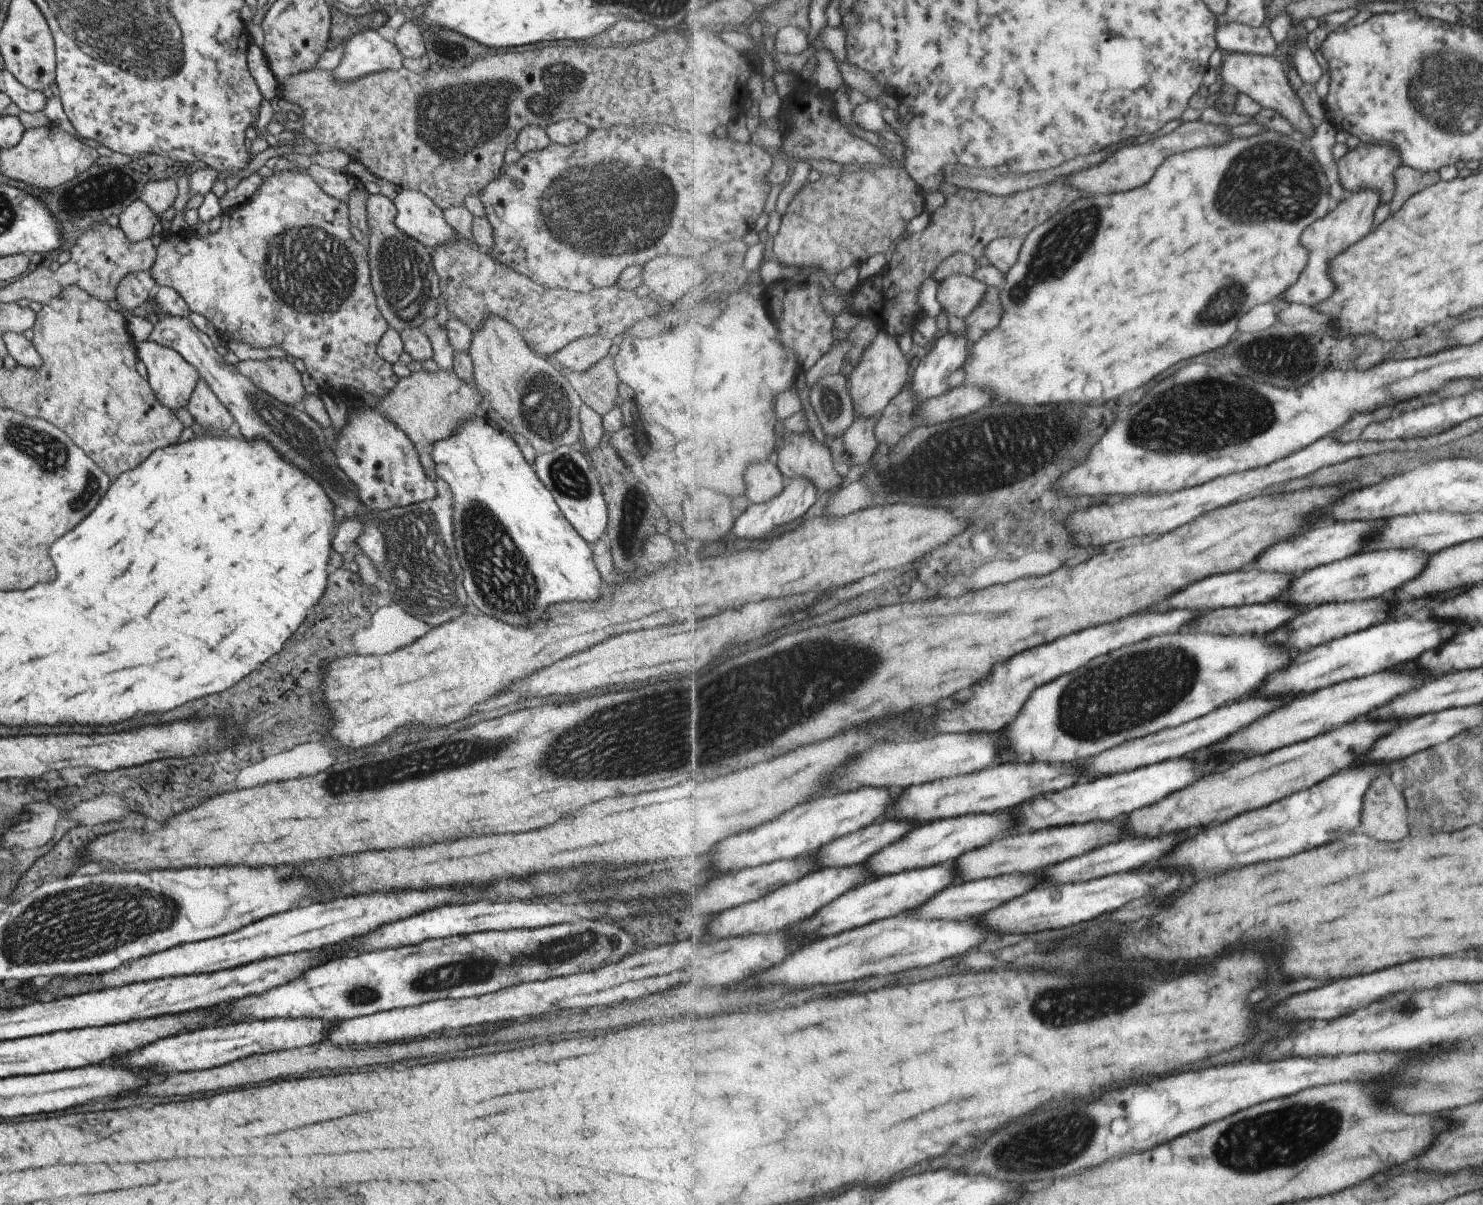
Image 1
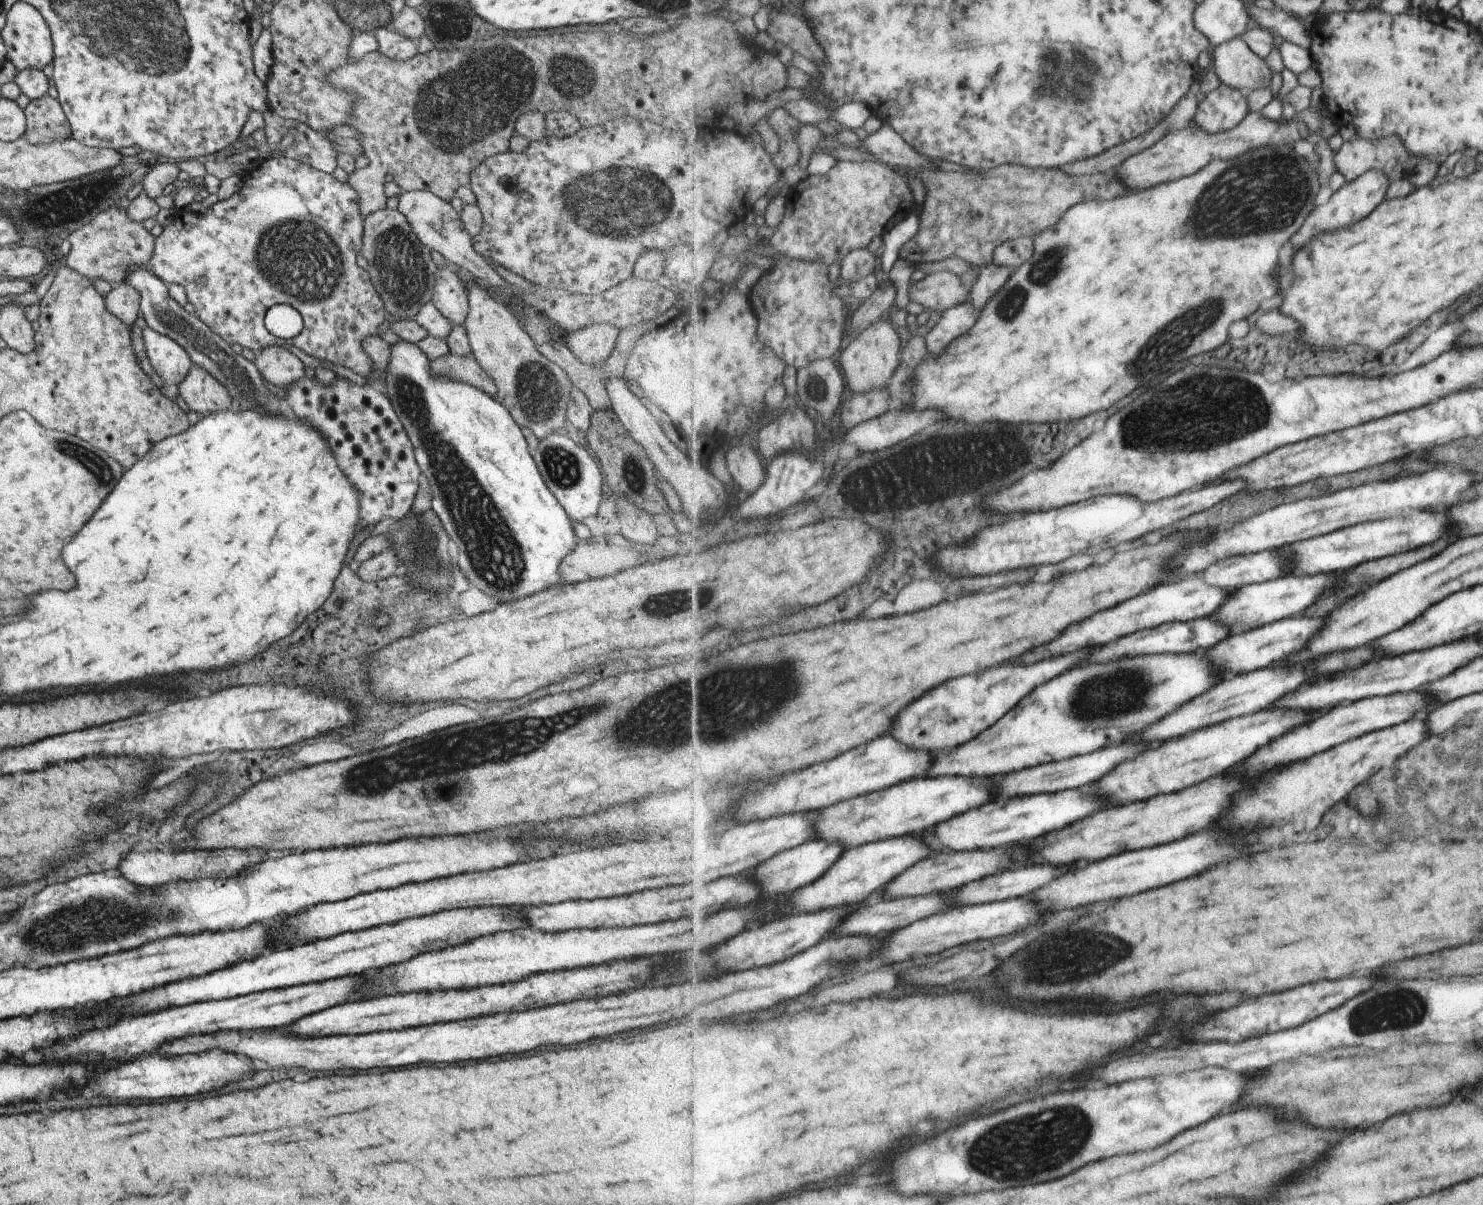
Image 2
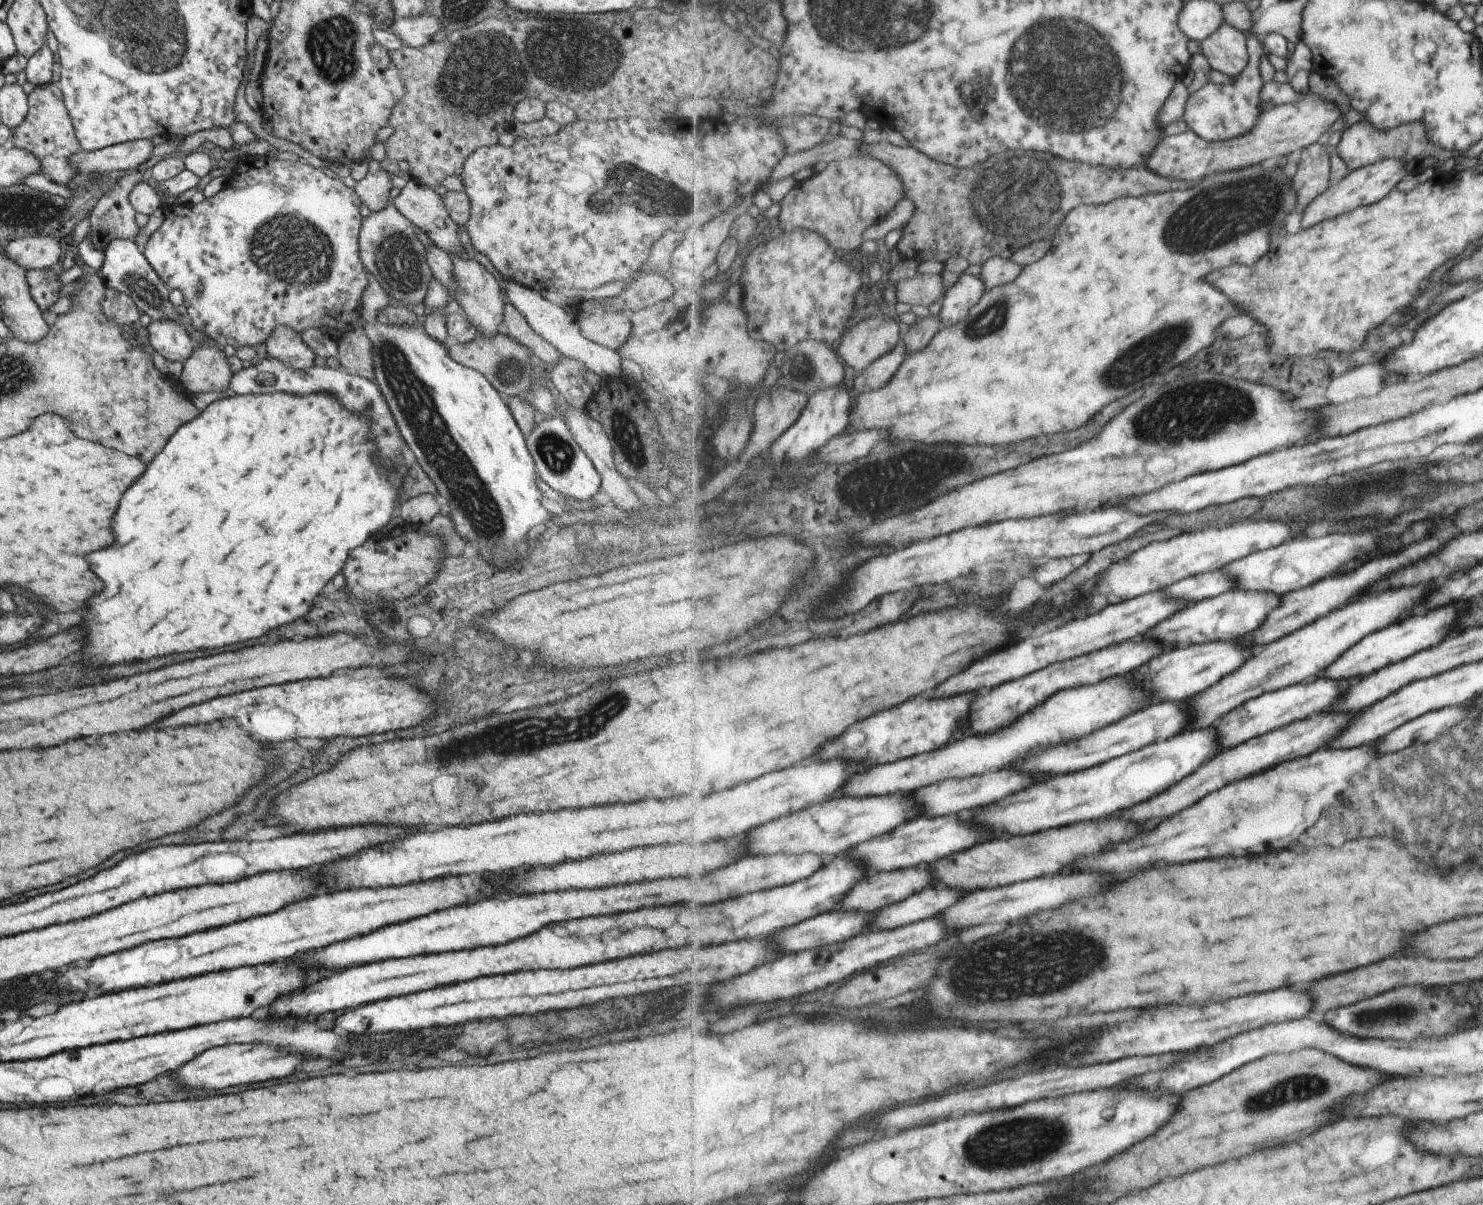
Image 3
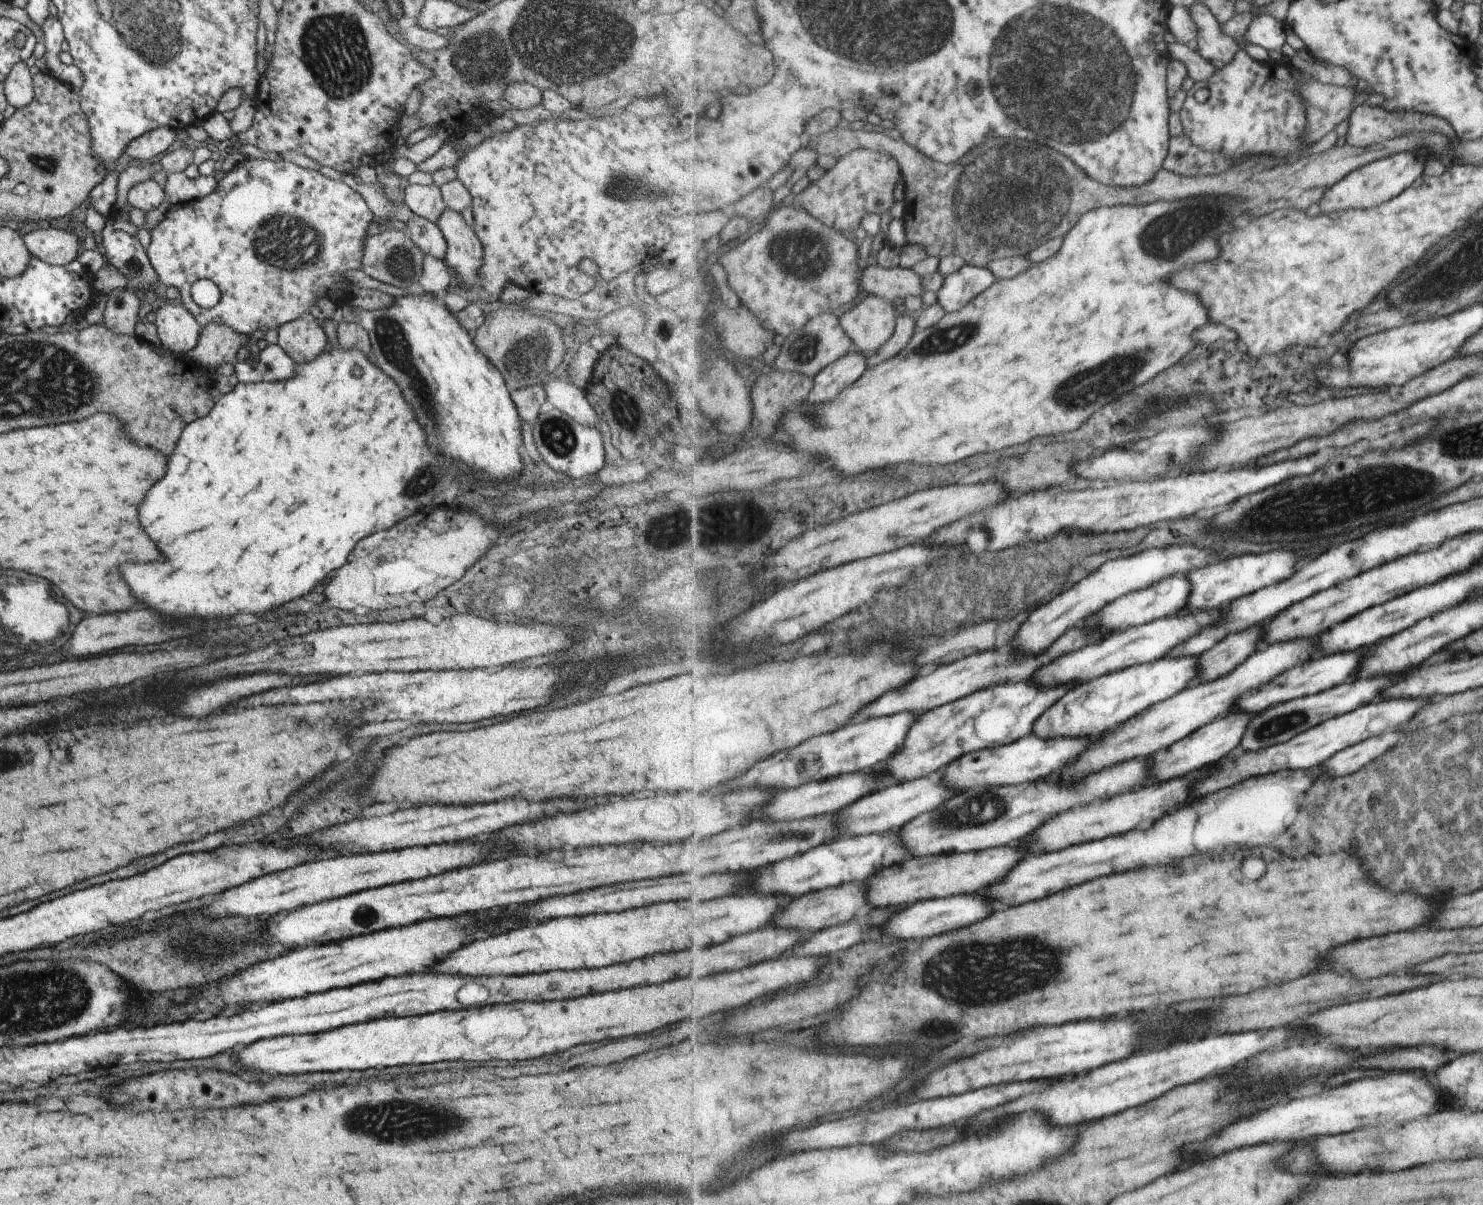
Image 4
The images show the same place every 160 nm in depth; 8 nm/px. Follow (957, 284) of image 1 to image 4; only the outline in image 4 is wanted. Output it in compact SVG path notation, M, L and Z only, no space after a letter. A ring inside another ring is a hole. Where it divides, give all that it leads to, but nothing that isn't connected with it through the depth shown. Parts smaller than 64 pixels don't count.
M873 259L867 261L865 276L861 274L861 285L865 291L892 302L897 298L908 296L922 296L922 278L913 270L902 267L883 268Z

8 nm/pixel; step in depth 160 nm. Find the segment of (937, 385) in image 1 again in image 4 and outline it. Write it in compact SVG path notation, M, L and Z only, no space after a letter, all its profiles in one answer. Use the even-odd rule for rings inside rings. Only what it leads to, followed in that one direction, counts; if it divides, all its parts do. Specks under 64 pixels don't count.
M966 265L944 278L938 290L938 303L946 313L959 312L977 296L988 291L996 282L996 277L986 266Z

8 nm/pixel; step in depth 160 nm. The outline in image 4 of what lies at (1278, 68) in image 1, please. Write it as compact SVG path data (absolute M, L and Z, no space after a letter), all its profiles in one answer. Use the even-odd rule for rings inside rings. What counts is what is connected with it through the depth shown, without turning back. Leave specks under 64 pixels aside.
M1193 3L1190 7L1187 7L1191 13L1192 19L1198 28L1198 40L1195 43L1197 51L1201 53L1203 58L1210 60L1216 69L1226 67L1232 62L1234 56L1239 52L1239 46L1237 42L1233 40L1233 37L1227 36L1221 28L1221 23L1213 16L1209 7L1204 3Z

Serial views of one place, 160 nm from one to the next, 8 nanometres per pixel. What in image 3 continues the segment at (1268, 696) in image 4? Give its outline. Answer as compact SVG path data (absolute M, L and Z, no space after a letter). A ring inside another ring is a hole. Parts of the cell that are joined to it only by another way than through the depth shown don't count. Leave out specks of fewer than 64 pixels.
M1455 604L1455 606L1437 608L1437 610L1431 610L1425 614L1413 614L1397 624L1391 624L1389 628L1383 628L1381 632L1373 632L1373 636L1365 636L1365 640L1361 640L1361 644L1355 644L1349 652L1345 652L1345 656L1341 656L1341 660L1337 660L1337 664L1333 664L1333 666L1329 666L1329 670L1325 670L1325 678L1353 680L1359 676L1367 676L1373 670L1379 670L1387 664L1403 660L1429 646L1435 646L1447 632L1451 632L1451 626L1455 624L1457 614L1463 608L1465 608L1465 604Z

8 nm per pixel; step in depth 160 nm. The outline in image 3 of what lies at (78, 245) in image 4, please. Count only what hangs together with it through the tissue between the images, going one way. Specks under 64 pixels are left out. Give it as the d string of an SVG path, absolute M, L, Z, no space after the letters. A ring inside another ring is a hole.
M29 236L2 244L3 253L24 271L49 269L61 257L61 242L51 236Z

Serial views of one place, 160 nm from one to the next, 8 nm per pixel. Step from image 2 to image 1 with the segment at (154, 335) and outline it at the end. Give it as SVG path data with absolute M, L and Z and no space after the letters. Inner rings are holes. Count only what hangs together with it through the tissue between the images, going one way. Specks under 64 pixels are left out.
M145 339L134 345L136 349L136 355L138 360L143 363L146 368L147 382L152 388L154 397L166 407L170 408L170 411L184 406L186 408L189 395L198 381L197 371L179 356L172 348L165 345L157 344L156 342Z

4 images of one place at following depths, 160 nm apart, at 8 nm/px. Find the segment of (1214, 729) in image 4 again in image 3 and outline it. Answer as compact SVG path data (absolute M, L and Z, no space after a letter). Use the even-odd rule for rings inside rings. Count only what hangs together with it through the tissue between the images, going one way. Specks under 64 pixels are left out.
M1319 678L1315 682L1307 682L1307 684L1297 684L1297 686L1289 686L1285 690L1279 692L1271 692L1265 694L1257 700L1248 700L1241 708L1237 708L1237 712L1229 712L1217 722L1218 742L1223 748L1235 748L1241 742L1247 742L1268 732L1282 729L1295 721L1307 719L1315 713L1323 713L1336 703L1339 695L1344 695L1349 690L1349 682L1333 682L1333 680L1325 680Z

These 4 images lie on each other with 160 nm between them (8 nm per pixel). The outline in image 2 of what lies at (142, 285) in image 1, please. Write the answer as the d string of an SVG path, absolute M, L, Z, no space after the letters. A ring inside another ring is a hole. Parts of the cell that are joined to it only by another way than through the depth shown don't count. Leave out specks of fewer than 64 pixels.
M123 282L114 284L102 299L107 312L128 327L139 316L139 293L128 284Z

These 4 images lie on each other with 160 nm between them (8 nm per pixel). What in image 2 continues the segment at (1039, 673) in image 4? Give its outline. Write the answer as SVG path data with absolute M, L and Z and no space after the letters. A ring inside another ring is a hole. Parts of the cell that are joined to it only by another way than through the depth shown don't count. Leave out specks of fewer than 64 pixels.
M1337 574L1327 575L1285 575L1264 583L1255 583L1246 587L1234 589L1221 606L1213 611L1209 617L1224 624L1235 634L1249 632L1253 628L1265 626L1269 622L1277 622L1281 618L1289 618L1305 610L1313 602L1321 599L1327 588L1333 588Z

